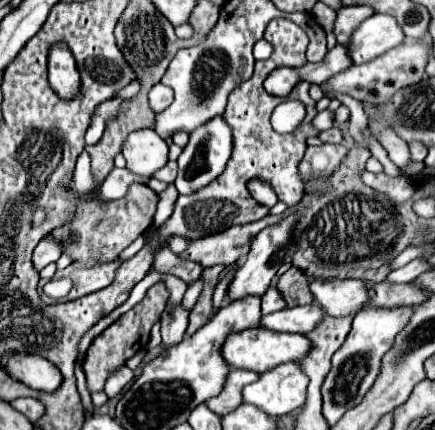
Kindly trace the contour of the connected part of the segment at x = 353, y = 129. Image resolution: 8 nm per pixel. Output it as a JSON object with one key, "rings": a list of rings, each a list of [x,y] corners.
{"rings":[[[333,93],[332,96],[338,99],[341,104],[345,105],[350,111],[349,133],[353,137],[354,141],[367,148],[368,142],[361,131],[367,127],[368,117],[363,110],[362,103],[344,94]]]}

